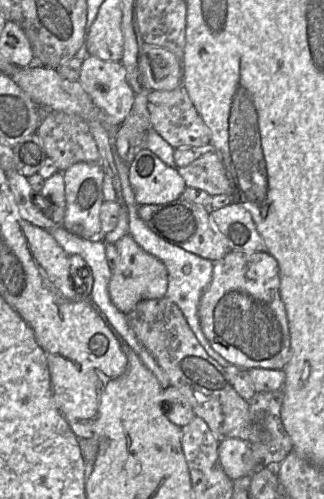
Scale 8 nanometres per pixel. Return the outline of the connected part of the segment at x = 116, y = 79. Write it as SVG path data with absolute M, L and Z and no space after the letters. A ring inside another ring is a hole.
M88 55L81 65L79 80L95 104L108 116L108 124L120 126L135 101L122 62L104 61Z

